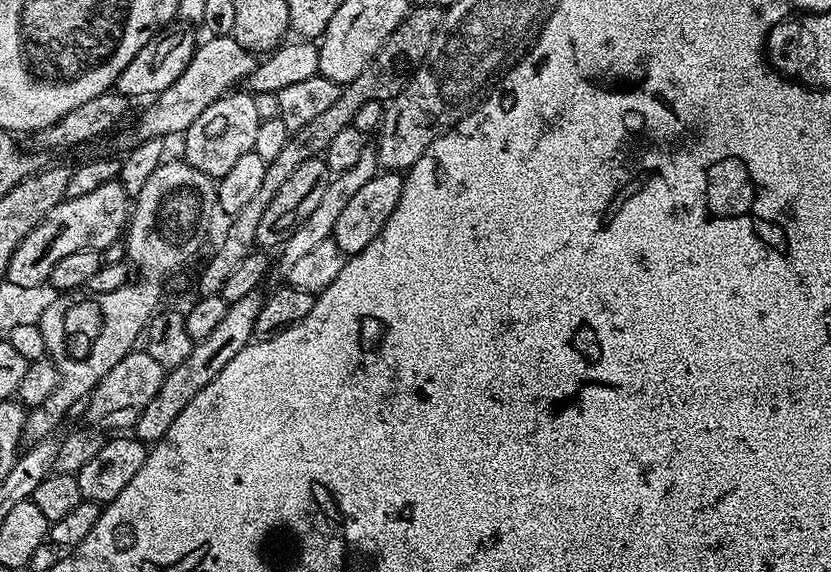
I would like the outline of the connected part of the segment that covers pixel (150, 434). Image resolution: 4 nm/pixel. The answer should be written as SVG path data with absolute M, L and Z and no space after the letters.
M259 291L246 294L246 298L238 298L238 302L229 304L226 318L222 318L222 322L218 322L218 327L205 340L193 343L186 362L182 362L182 366L171 369L165 375L162 386L158 390L158 394L154 394L150 406L146 406L146 410L142 410L142 414L138 414L138 422L134 425L136 439L143 440L148 446L160 440L162 434L166 434L166 430L170 430L170 426L174 426L174 418L178 418L178 414L182 414L182 410L186 410L186 402L190 402L190 398L194 398L194 394L198 394L198 390L202 390L202 386L214 382L214 378L218 378L222 366L226 366L226 362L231 362L234 359L234 354L238 354L238 350L249 347L253 343L254 322L258 318L258 310L263 301L264 296Z

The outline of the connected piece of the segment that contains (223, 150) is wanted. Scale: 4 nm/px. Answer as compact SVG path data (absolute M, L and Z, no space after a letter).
M233 90L222 99L206 106L206 110L202 110L198 118L194 118L194 126L182 133L182 159L194 166L194 170L202 170L202 174L207 176L225 176L233 168L237 158L242 158L242 154L252 151L260 122L258 109L254 106L253 93L247 90Z

